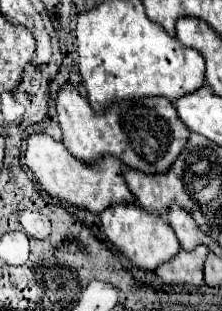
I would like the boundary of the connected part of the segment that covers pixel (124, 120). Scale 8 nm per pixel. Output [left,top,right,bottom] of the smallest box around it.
[55,83,189,173]

